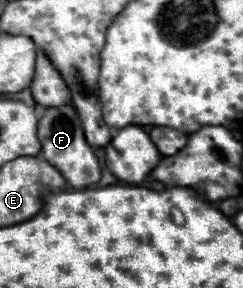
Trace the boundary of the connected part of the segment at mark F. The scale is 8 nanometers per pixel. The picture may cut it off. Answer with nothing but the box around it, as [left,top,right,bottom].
[37,104,101,188]

